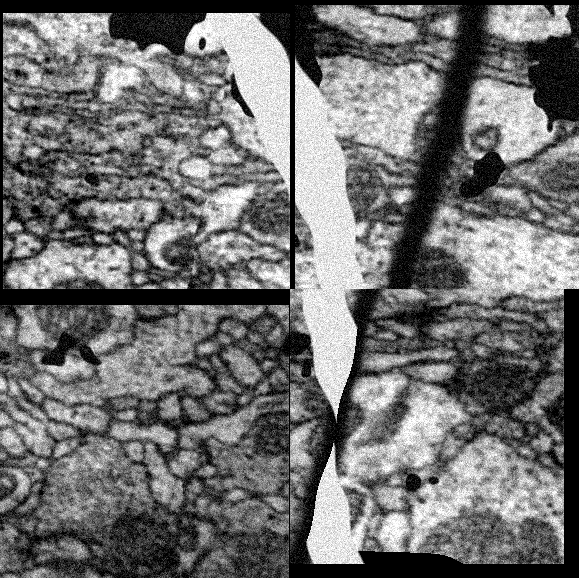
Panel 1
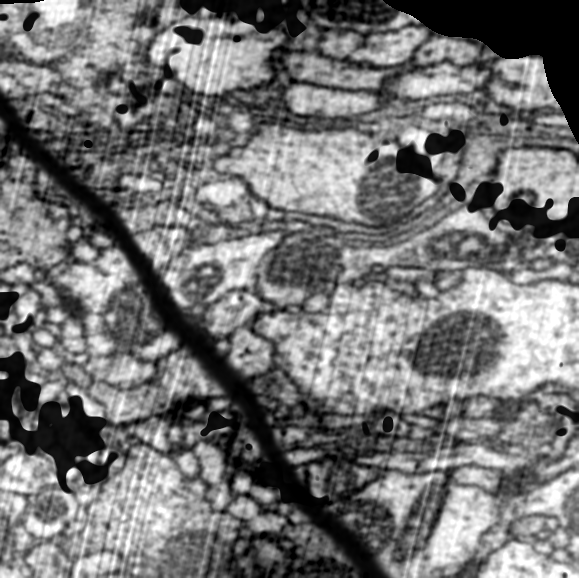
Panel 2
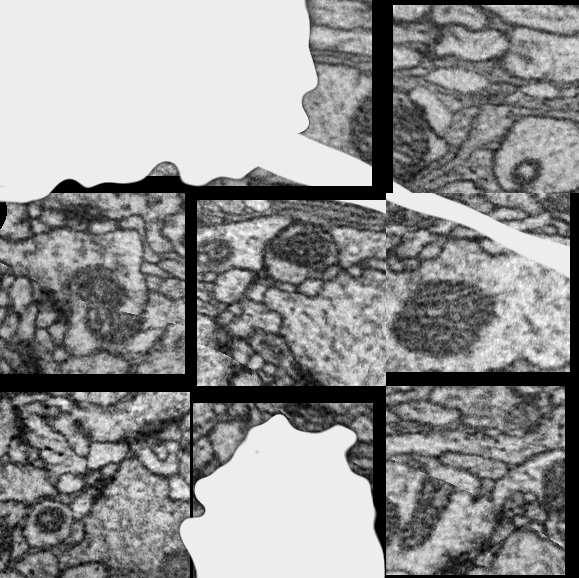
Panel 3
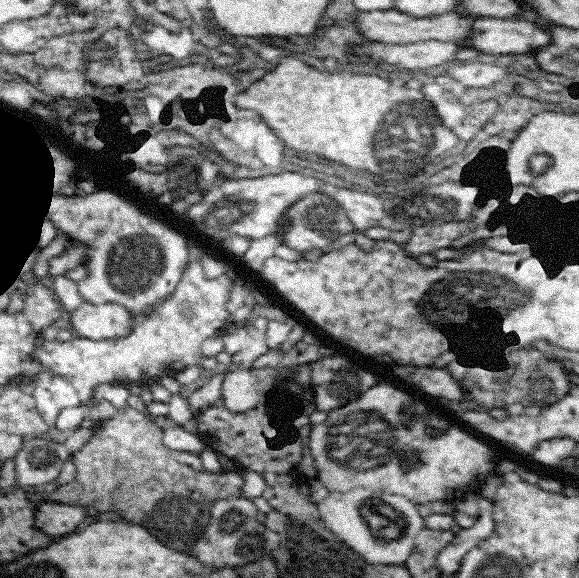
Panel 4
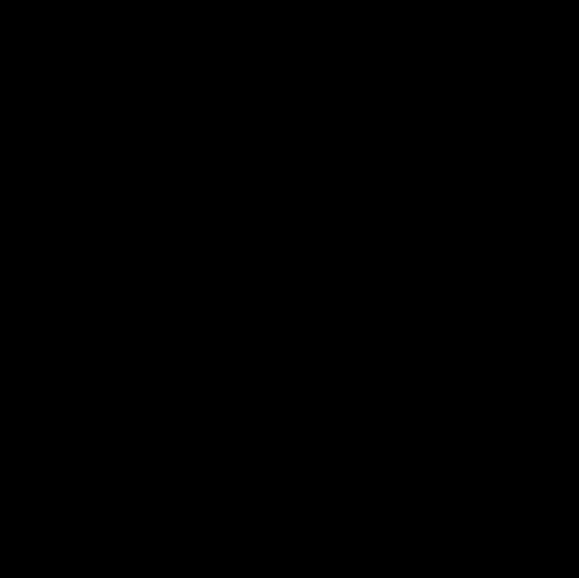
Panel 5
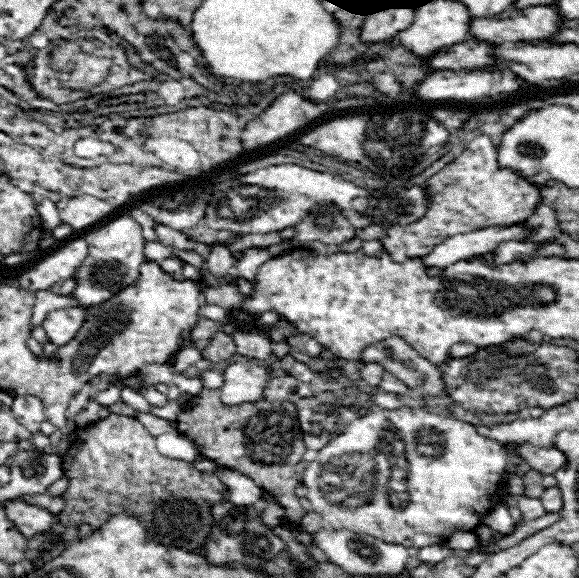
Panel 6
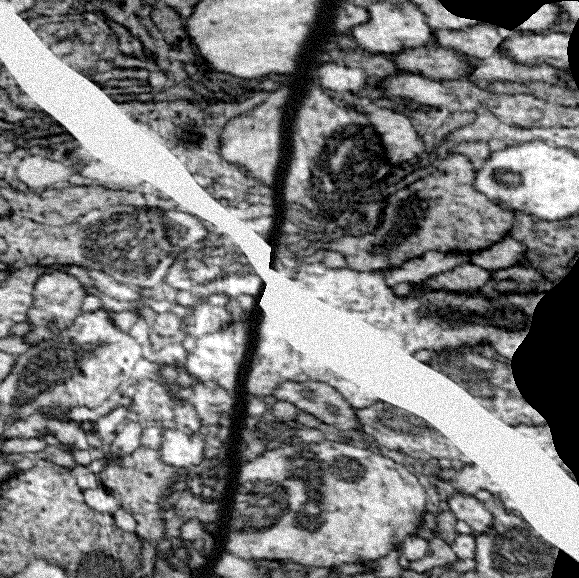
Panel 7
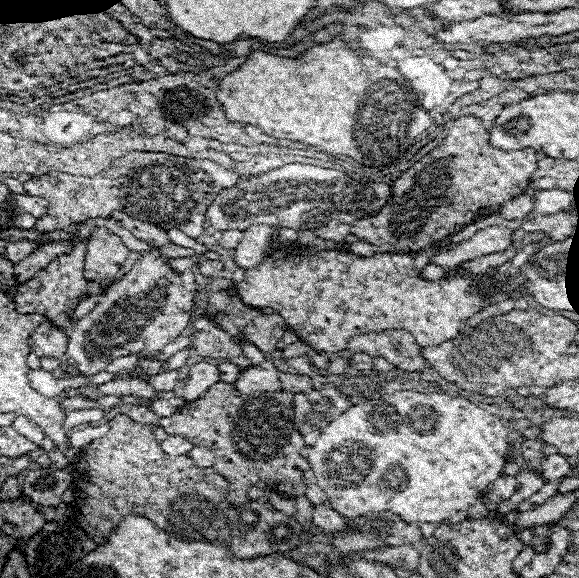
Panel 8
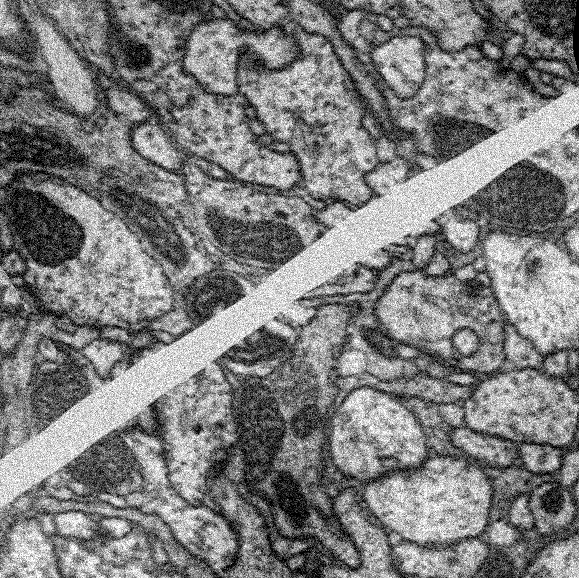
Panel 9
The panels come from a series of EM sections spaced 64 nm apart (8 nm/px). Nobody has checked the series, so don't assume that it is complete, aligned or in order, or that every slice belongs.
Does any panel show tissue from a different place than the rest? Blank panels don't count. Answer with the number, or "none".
9

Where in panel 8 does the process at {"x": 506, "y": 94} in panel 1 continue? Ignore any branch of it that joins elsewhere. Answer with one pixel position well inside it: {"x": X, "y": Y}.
{"x": 561, "y": 125}

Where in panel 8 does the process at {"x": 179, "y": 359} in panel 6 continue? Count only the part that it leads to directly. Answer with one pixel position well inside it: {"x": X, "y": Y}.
{"x": 165, "y": 383}

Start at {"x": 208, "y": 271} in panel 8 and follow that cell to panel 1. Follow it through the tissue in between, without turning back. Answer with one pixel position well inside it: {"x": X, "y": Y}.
{"x": 226, "y": 249}

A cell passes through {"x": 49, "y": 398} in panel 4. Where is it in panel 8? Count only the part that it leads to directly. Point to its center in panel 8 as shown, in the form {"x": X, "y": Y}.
{"x": 22, "y": 424}

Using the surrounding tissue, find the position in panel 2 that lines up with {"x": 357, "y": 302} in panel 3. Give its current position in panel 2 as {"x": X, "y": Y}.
{"x": 363, "y": 315}

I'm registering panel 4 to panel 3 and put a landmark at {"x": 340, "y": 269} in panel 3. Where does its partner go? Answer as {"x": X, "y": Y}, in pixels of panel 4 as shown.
{"x": 347, "y": 235}

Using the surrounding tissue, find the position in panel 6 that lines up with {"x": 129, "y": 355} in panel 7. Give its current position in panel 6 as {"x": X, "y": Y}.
{"x": 189, "y": 301}

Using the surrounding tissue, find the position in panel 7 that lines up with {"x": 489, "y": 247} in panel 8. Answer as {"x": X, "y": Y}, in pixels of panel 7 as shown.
{"x": 460, "y": 287}

